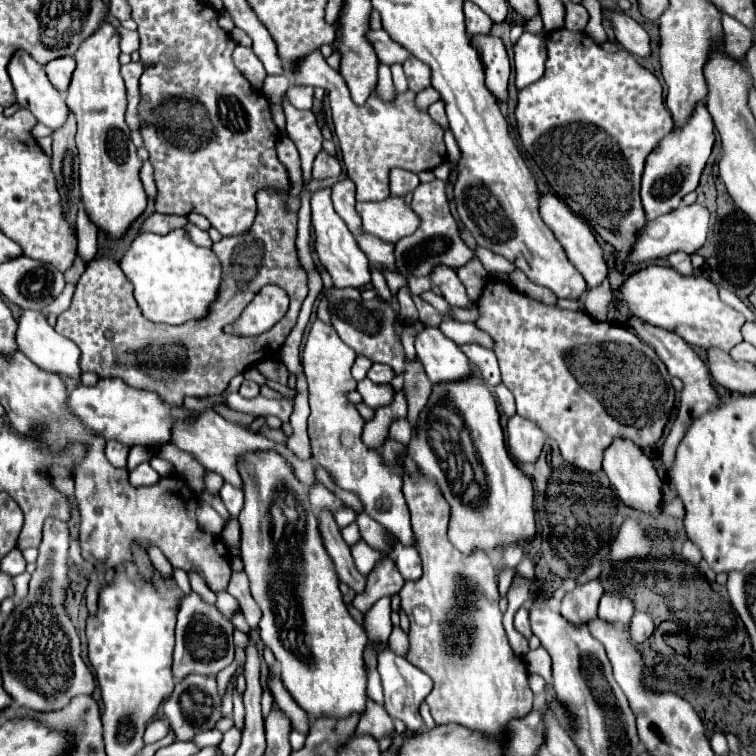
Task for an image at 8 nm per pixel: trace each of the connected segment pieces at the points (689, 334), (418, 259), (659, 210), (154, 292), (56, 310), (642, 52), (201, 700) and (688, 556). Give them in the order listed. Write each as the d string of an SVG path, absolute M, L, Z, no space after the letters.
M650 265L626 279L618 293L618 301L612 301L614 307L626 309L626 315L636 315L650 325L662 327L680 335L688 345L694 347L718 347L722 351L730 351L736 343L742 341L740 325L746 321L742 313L728 307L720 301L718 289L712 281L694 275L680 275L672 267Z
M434 179L432 183L422 183L414 189L412 209L418 213L422 221L420 229L414 235L404 237L394 245L396 269L406 279L408 277L428 277L436 265L452 265L452 269L460 269L470 259L474 259L474 253L470 251L470 247L460 239L458 223L450 213L444 189L446 189L446 183L440 179Z
M700 101L694 107L694 113L688 117L688 121L682 127L672 129L646 159L640 195L648 219L656 219L664 213L674 211L680 205L682 197L696 189L714 143L716 143L714 123L706 109L706 101Z
M184 229L166 235L142 233L126 251L120 267L134 285L134 297L144 313L154 323L182 325L190 319L204 319L218 299L222 283L222 265L212 249L198 247L190 241Z
M66 285L64 291L62 291L62 295L56 297L54 303L43 310L42 314L44 317L47 318L49 314L60 315L60 313L64 313L70 307L70 303L72 303L72 295L74 295L74 287Z
M602 11L614 25L614 33L616 33L616 41L630 51L634 57L650 57L652 55L652 47L650 47L650 35L634 21L630 19L626 13L622 11Z
M188 675L184 681L176 683L172 695L164 701L164 715L174 731L174 741L192 741L198 733L208 731L216 725L216 721L222 717L220 713L222 699L216 691L216 679L214 677L202 677L202 675Z
M686 540L682 547L681 555L684 559L688 560L695 566L697 566L702 560L702 554L700 553L700 550L688 540Z

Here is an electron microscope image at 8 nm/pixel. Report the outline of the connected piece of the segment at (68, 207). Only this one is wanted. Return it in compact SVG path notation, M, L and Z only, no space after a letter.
M70 113L64 127L52 133L52 171L56 177L56 187L62 199L62 211L66 221L74 227L76 213L80 207L80 187L78 187L78 149L74 143L76 121Z

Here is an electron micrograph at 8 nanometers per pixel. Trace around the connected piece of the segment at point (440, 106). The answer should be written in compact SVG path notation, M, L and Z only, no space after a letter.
M436 101L428 107L428 113L430 117L440 125L440 127L448 127L448 121L446 121L446 113L444 113L444 103L442 101Z

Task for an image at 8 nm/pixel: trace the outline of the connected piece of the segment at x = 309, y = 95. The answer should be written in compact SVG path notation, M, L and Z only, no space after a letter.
M293 86L287 91L290 103L299 109L312 109L314 88L311 86Z

